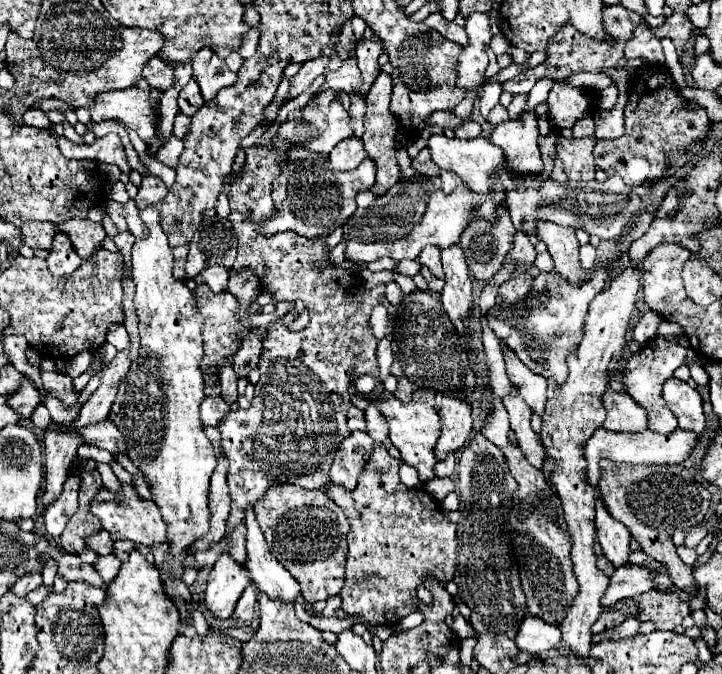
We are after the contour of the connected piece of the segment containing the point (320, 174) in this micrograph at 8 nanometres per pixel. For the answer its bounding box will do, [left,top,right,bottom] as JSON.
[257,158,375,238]

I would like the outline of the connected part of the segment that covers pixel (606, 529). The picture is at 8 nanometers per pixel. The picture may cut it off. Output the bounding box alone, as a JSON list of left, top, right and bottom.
[595,496,631,568]

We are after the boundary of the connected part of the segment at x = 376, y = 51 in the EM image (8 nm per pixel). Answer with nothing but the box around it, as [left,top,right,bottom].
[353,36,381,96]

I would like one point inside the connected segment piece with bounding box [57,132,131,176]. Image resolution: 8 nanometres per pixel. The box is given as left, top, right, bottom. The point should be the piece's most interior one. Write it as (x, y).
(109, 149)

